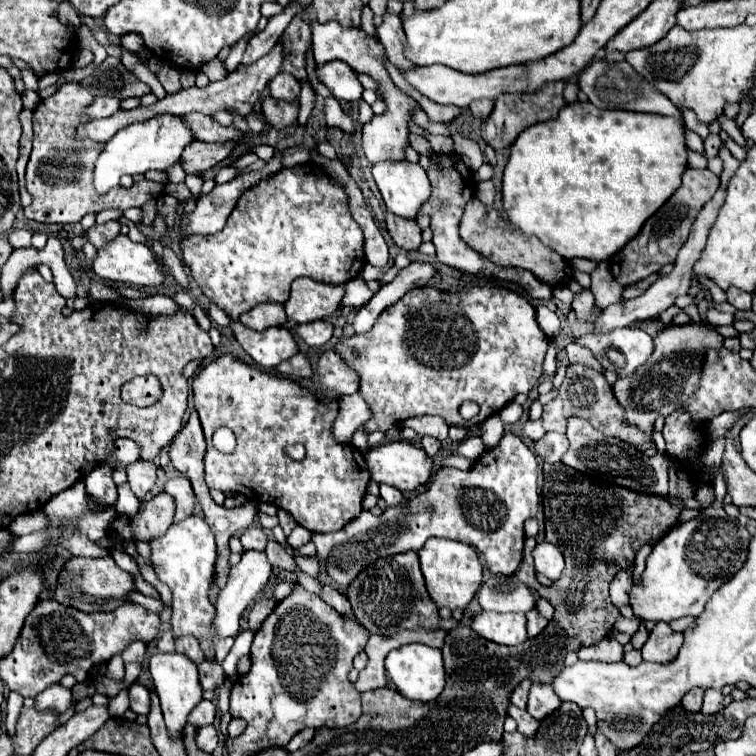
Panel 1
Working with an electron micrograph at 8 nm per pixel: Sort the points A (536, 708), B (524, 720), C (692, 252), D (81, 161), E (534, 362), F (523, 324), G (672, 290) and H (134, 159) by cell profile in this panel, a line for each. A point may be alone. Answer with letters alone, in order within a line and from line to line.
A
B
C G
D
E F
H

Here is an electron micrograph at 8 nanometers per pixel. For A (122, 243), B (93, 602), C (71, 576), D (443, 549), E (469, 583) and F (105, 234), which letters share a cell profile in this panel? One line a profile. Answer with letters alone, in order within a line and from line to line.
A
B C
D E
F

